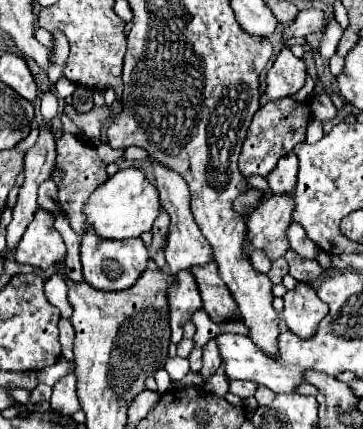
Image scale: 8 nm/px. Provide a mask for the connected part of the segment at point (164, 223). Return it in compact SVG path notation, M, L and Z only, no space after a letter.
M160 207L160 215L152 227L152 233L154 233L154 241L152 241L152 247L150 247L150 255L156 255L158 247L162 247L162 233L168 229L170 225L170 215L166 213L164 207Z

